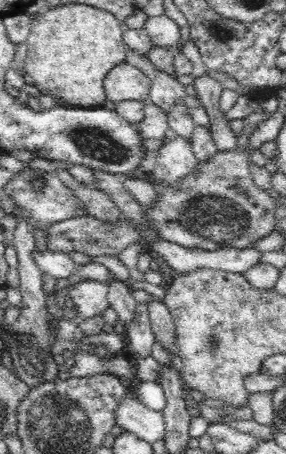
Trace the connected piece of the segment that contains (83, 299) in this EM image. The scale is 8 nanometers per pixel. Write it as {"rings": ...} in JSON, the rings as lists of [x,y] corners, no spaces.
{"rings":[[[86,279],[78,283],[67,299],[80,319],[85,319],[95,317],[109,307],[107,295],[105,282]]]}

